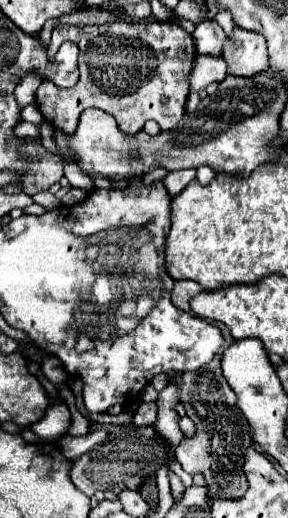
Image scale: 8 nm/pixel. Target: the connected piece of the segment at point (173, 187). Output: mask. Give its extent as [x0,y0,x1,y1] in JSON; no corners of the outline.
[163,169,195,197]

